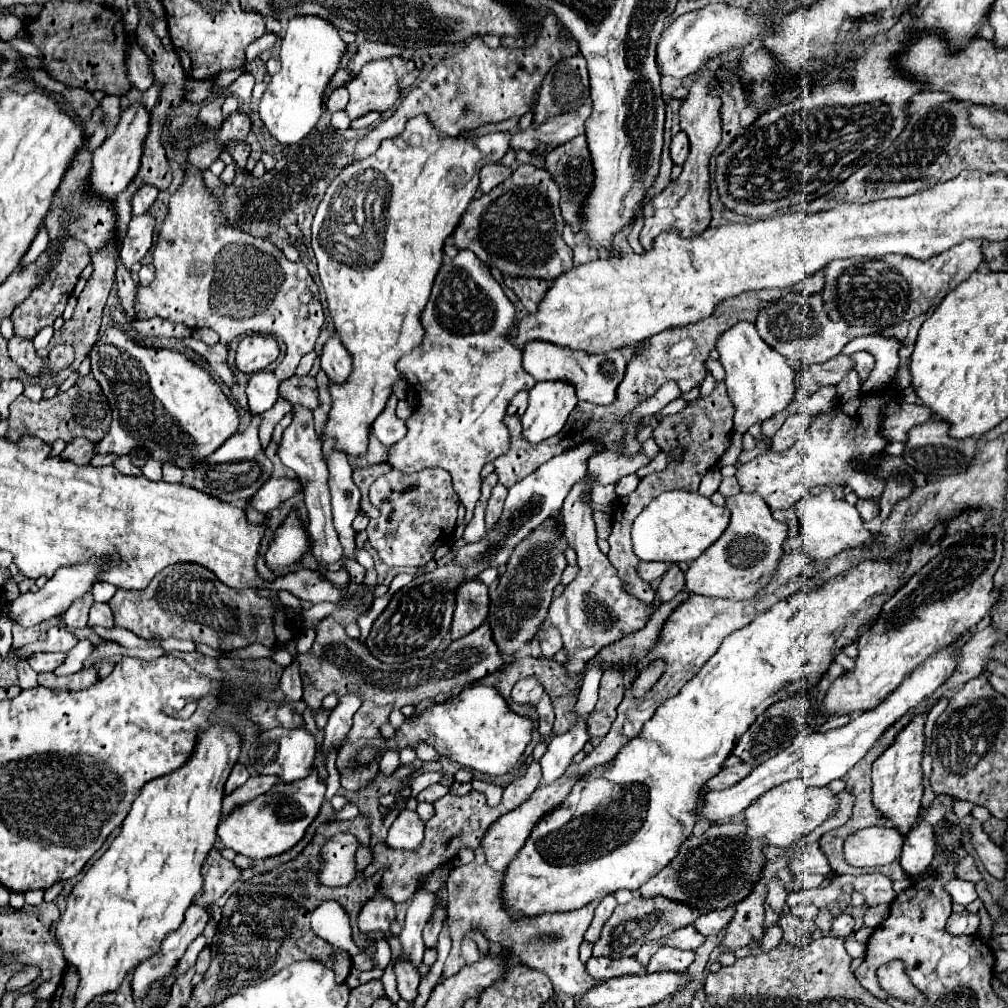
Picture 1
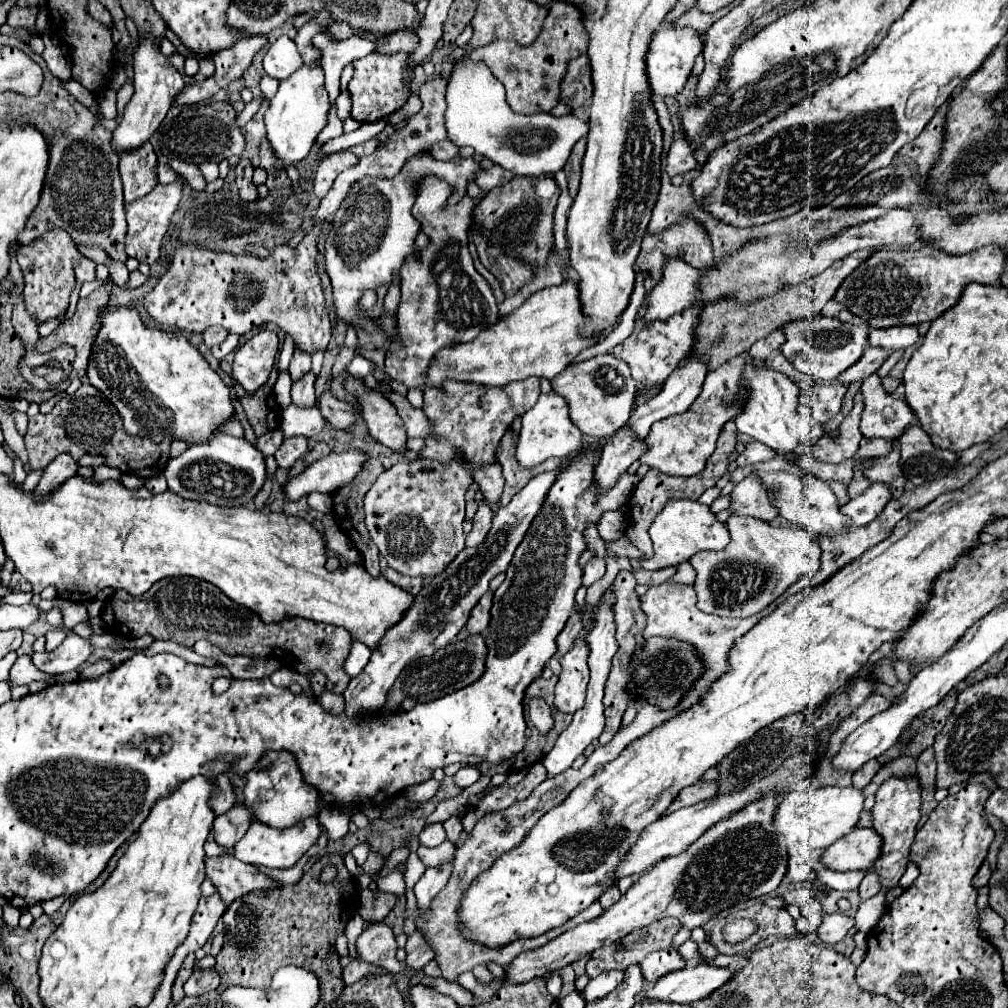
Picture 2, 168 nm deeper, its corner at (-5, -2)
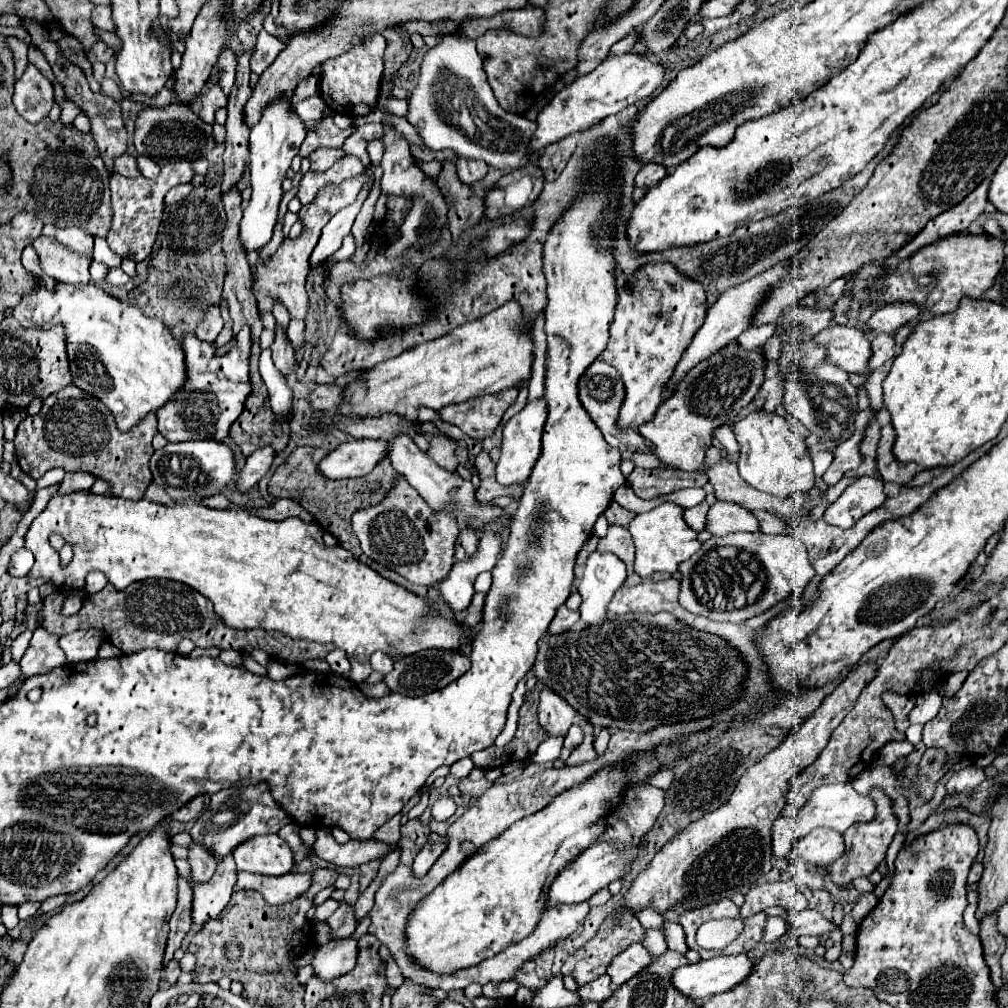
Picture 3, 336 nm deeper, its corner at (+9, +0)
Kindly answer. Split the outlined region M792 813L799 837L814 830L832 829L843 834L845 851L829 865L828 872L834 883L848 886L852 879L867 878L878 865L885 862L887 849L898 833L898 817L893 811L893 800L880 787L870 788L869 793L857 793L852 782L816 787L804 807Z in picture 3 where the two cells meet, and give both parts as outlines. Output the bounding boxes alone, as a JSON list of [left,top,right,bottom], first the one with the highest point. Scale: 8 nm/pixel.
[[791,782,876,838],[828,787,898,886]]

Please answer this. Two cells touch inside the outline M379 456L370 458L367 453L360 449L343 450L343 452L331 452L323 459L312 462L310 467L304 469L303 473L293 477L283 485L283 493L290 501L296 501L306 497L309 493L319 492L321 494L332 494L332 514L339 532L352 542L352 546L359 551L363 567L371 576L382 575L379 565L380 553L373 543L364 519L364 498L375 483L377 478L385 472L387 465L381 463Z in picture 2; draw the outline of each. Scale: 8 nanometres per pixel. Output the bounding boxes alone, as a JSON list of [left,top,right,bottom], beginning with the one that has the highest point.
[[283,448,368,501],[330,456,387,576]]

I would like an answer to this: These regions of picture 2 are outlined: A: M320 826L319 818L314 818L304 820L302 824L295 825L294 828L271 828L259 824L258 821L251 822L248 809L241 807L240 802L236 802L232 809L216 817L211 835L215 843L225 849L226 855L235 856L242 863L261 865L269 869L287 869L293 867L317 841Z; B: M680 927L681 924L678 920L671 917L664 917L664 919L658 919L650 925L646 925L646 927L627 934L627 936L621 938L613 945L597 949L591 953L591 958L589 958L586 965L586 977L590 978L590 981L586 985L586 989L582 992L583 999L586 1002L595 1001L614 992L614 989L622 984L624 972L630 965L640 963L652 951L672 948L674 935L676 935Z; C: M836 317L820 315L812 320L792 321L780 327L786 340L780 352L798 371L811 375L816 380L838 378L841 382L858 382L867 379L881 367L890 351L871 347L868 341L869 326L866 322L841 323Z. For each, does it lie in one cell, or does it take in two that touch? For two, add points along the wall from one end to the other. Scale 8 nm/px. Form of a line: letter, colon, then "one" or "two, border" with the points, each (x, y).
A: two, border (251, 822), (242, 837), (234, 845), (234, 855)
B: two, border (623, 972), (617, 969), (606, 970), (590, 979)
C: two, border (868, 345), (861, 356), (838, 378)

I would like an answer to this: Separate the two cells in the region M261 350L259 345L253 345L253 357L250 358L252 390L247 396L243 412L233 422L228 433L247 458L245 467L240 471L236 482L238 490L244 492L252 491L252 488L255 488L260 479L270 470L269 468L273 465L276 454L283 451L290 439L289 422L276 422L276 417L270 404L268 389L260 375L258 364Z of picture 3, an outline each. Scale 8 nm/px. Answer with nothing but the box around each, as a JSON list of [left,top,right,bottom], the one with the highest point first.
[[228,345,290,456],[236,446,276,491]]

